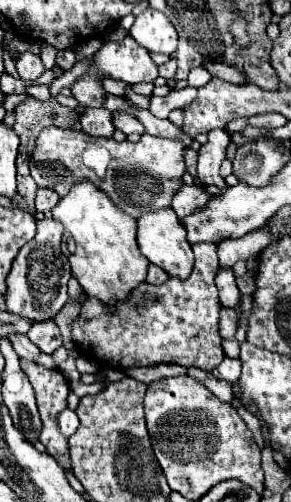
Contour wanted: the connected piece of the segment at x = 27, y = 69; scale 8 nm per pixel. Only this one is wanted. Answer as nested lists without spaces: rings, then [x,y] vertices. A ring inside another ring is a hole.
[[[31,52],[21,54],[21,58],[17,60],[17,70],[19,70],[19,76],[23,80],[29,80],[29,82],[37,80],[45,72],[45,68],[41,64],[41,58],[35,56],[35,54],[31,54]]]

